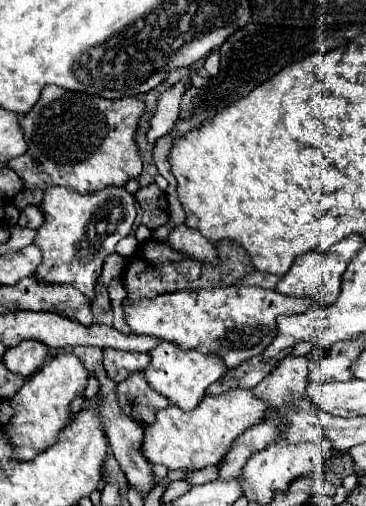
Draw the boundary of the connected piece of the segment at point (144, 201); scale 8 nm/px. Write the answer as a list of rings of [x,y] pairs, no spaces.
[[[152,182],[136,192],[136,200],[144,212],[142,224],[146,224],[150,230],[162,226],[168,222],[168,210],[166,210],[166,196],[164,192]]]

